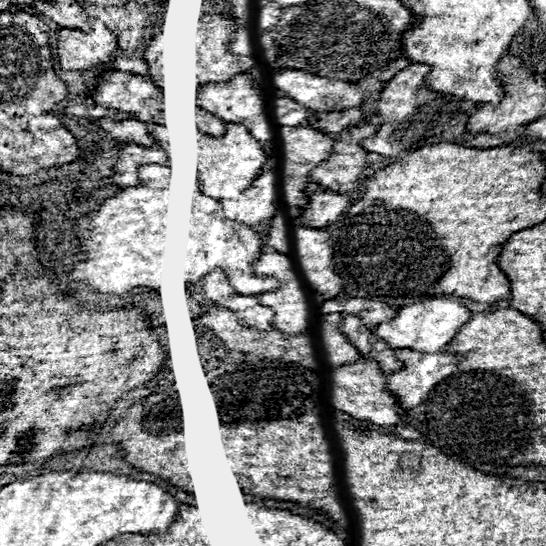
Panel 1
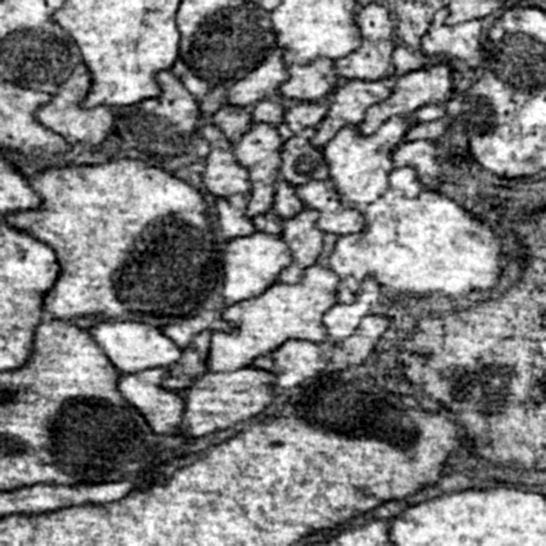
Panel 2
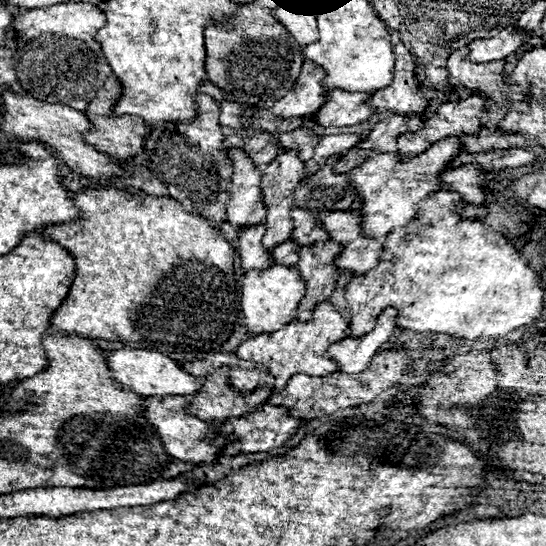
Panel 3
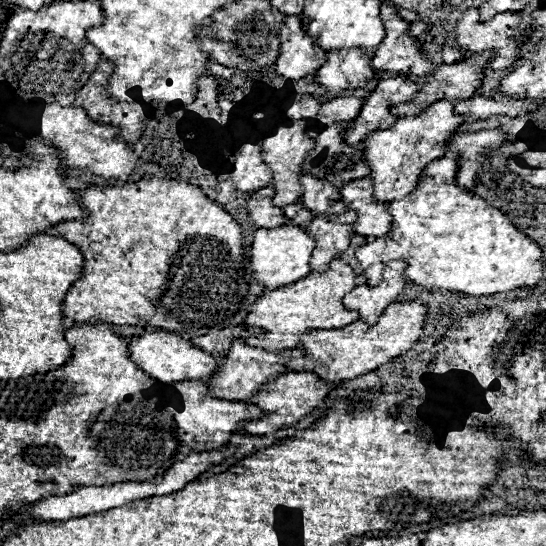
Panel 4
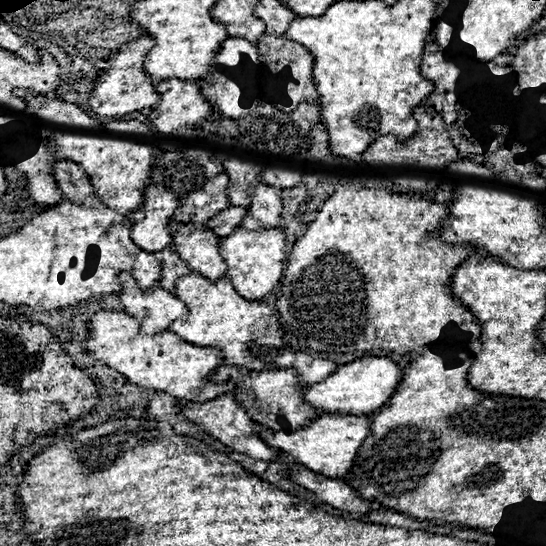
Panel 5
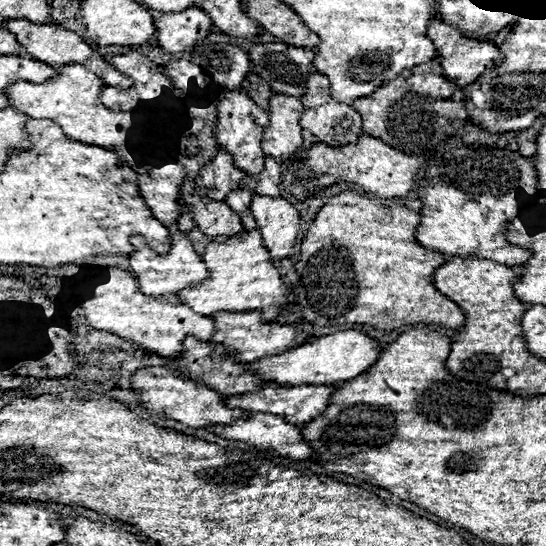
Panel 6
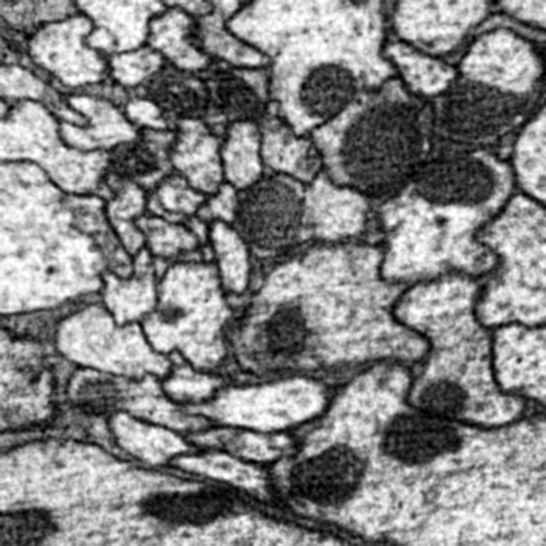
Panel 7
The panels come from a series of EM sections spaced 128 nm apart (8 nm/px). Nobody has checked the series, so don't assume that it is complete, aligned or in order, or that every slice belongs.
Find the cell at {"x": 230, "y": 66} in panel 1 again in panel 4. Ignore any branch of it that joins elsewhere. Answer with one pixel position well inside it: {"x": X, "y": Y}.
{"x": 399, "y": 52}

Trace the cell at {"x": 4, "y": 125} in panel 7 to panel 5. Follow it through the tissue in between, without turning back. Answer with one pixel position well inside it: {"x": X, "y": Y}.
{"x": 120, "y": 171}

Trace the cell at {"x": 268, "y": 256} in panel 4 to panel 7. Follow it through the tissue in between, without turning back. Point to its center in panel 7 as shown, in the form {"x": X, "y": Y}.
{"x": 231, "y": 252}

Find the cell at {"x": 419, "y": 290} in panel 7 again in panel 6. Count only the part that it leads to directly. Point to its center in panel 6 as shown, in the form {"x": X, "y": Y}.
{"x": 492, "y": 350}

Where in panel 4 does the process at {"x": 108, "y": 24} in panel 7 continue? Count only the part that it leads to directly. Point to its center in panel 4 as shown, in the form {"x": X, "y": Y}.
{"x": 344, "y": 13}

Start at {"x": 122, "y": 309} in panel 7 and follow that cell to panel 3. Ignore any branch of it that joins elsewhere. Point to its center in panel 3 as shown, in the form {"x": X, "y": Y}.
{"x": 354, "y": 354}

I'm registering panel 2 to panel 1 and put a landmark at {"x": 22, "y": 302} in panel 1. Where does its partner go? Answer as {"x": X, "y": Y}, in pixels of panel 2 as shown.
{"x": 522, "y": 288}

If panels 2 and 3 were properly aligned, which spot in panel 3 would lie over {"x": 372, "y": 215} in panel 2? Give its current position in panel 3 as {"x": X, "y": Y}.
{"x": 379, "y": 247}

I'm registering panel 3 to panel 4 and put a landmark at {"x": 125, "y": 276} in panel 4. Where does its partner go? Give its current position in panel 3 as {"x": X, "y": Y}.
{"x": 130, "y": 298}

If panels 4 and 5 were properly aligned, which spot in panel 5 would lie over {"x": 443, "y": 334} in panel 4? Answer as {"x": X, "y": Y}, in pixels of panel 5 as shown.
{"x": 93, "y": 353}

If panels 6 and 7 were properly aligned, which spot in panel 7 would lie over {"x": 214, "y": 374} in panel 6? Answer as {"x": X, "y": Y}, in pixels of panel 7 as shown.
{"x": 192, "y": 414}

